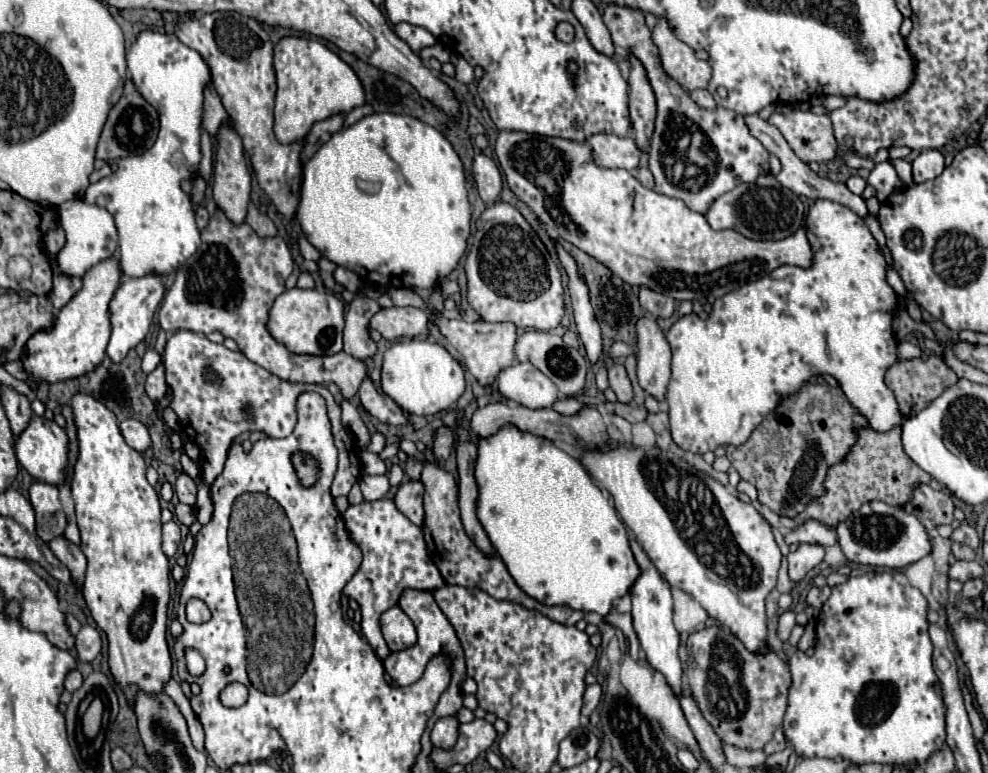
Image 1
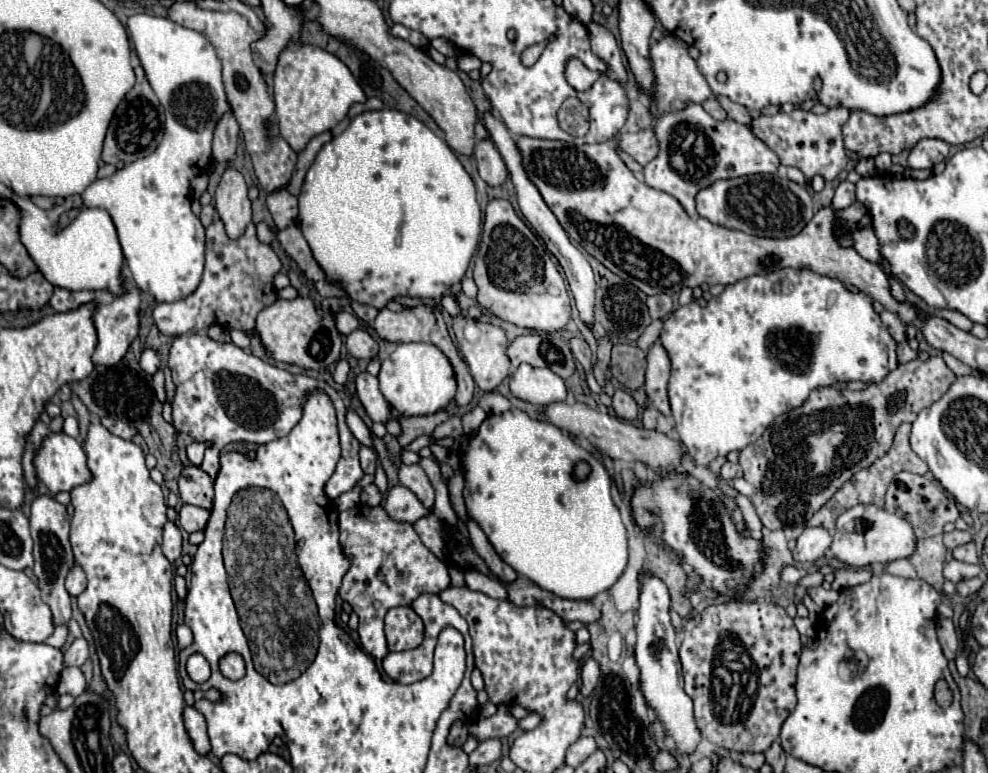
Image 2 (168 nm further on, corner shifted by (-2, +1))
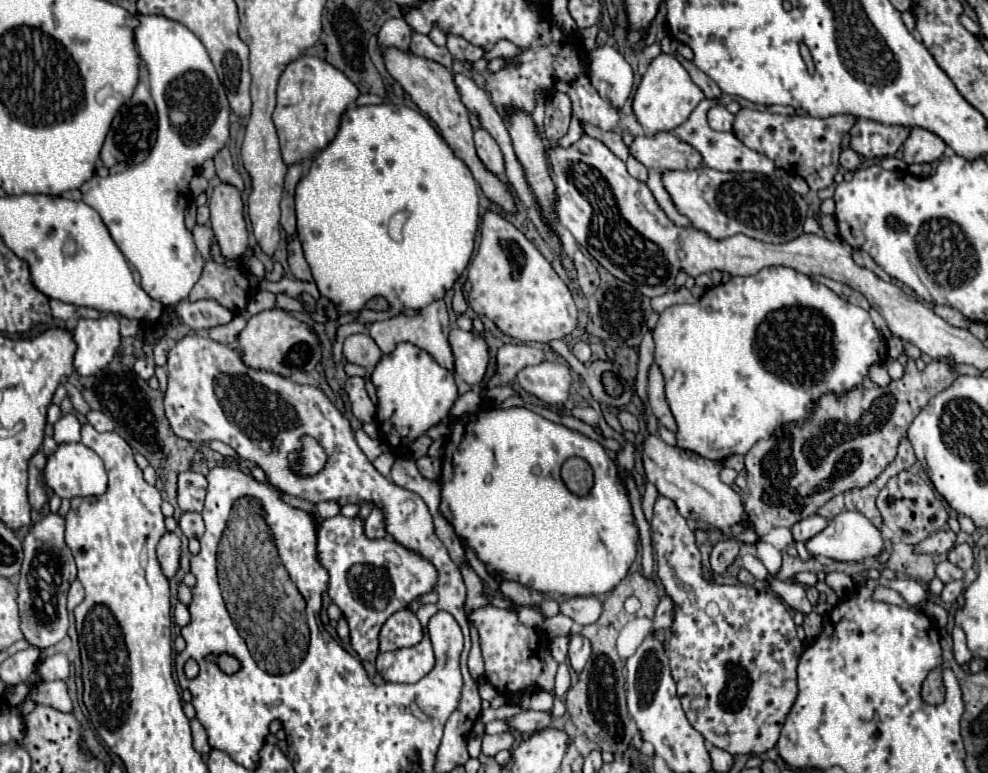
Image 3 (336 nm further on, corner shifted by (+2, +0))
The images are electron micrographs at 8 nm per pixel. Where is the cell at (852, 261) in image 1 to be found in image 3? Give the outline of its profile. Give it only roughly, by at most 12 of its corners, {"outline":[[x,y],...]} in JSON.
{"outline":[[794,268],[654,328],[676,444],[722,462],[886,340]]}

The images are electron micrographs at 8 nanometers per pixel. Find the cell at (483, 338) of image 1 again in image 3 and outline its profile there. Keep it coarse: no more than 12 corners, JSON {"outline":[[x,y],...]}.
{"outline":[[454,328],[450,346],[456,374],[480,384],[490,348],[480,334]]}

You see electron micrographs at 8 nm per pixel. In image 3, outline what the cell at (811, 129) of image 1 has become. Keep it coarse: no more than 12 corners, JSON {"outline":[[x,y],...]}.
{"outline":[[742,108],[734,134],[828,188],[856,118]]}

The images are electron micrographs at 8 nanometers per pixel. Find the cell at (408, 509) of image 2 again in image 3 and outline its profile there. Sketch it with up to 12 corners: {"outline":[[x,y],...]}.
{"outline":[[374,508],[364,522],[368,538],[386,536],[386,516]]}

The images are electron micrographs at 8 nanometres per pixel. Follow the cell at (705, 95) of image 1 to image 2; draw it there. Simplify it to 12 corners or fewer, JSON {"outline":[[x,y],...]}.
{"outline":[[706,99],[702,107],[716,121],[728,117],[716,99]]}

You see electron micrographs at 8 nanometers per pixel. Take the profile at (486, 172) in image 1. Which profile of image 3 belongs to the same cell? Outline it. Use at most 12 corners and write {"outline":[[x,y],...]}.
{"outline":[[486,130],[474,132],[482,164],[496,176],[504,174],[504,158]]}

